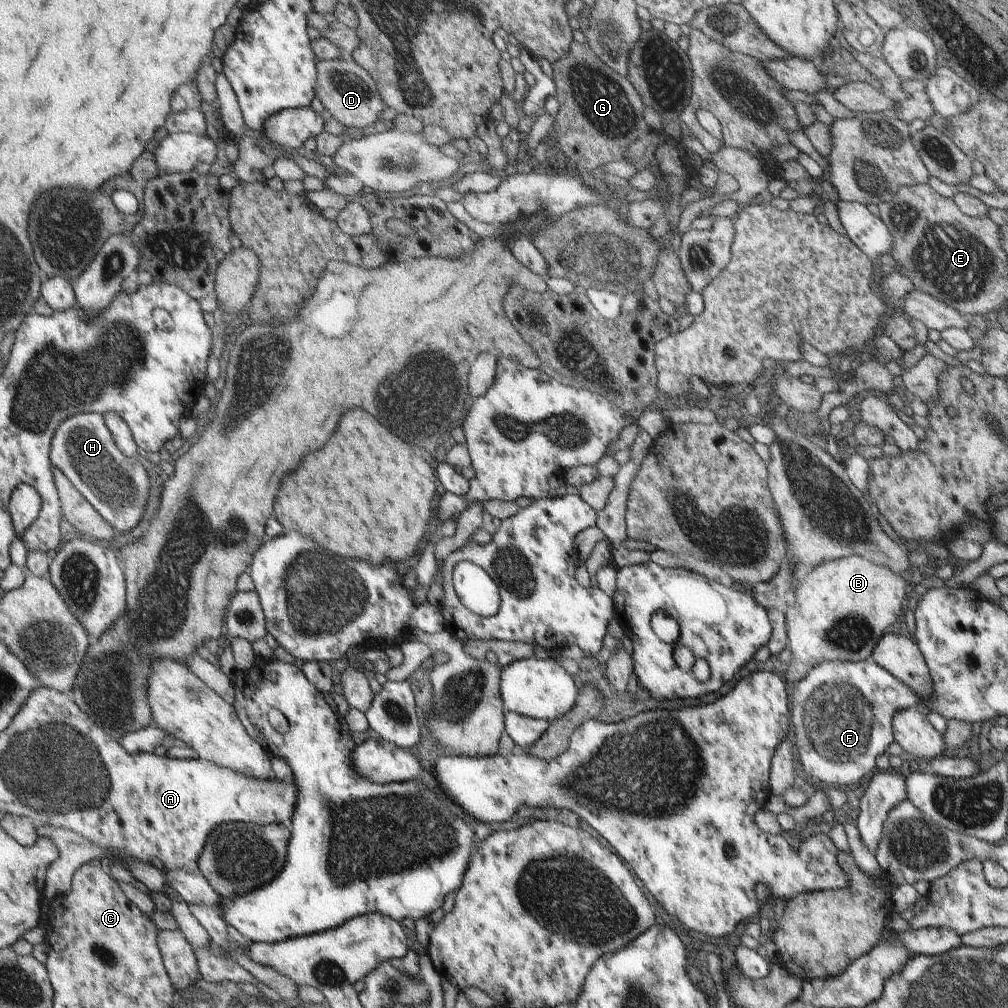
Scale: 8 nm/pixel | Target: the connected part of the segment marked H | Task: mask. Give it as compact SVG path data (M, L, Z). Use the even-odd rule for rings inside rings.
M82 413L68 418L57 430L51 458L121 534L131 532L140 524L150 500L150 474L140 457L126 456L115 441L105 415Z

